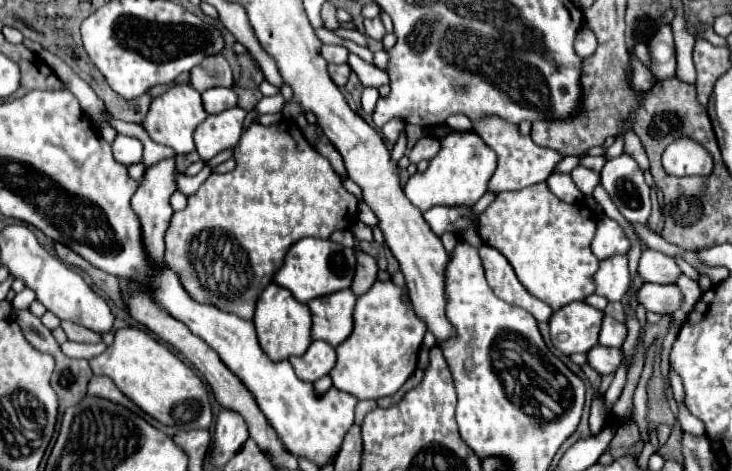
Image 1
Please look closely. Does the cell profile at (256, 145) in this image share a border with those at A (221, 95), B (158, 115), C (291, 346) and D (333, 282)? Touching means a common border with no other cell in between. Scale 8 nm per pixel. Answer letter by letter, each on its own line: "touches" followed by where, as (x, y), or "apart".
A: apart
B: apart
C: touches (257, 299)
D: touches (289, 248)

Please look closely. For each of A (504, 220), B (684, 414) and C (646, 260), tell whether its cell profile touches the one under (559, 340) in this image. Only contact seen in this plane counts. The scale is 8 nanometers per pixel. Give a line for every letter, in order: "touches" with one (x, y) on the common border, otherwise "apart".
A: touches (568, 303)
B: apart
C: apart

